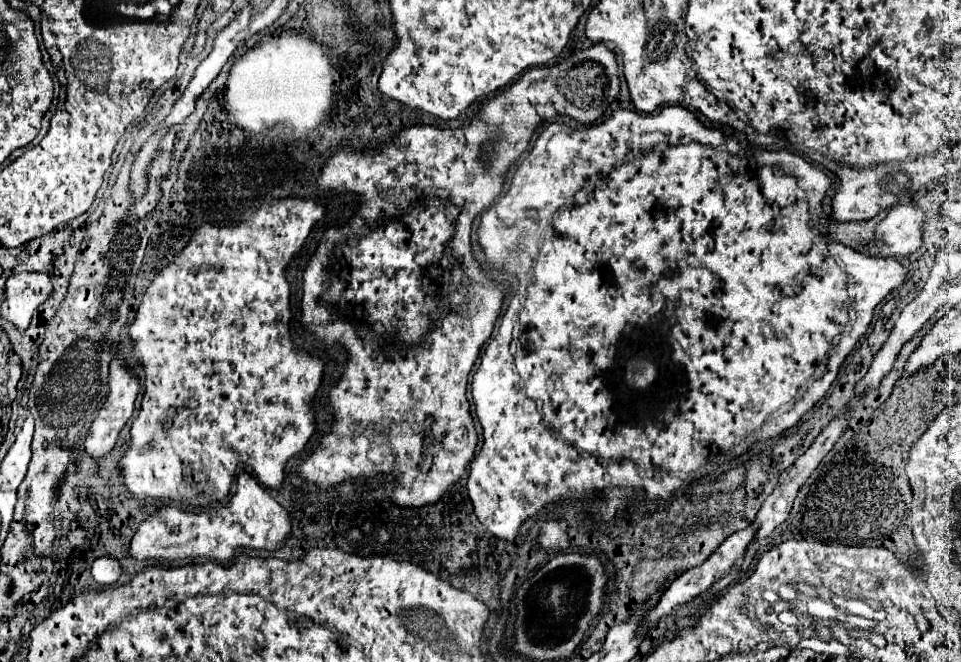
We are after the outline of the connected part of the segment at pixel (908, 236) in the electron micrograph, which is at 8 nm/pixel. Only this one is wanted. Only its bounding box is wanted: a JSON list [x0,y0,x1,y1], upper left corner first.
[876,205,924,257]

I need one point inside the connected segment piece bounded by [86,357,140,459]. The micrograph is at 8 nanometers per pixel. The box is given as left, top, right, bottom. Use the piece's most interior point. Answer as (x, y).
(103, 434)

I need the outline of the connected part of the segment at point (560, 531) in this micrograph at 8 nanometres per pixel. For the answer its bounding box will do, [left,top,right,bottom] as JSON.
[538,521,568,549]

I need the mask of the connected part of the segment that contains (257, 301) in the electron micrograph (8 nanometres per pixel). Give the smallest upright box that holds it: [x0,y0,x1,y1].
[120,197,326,505]

